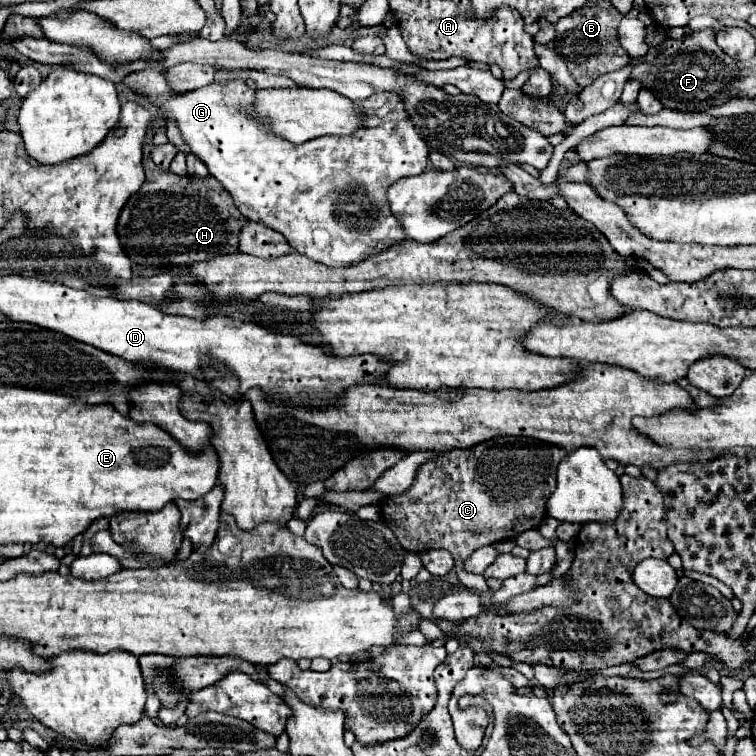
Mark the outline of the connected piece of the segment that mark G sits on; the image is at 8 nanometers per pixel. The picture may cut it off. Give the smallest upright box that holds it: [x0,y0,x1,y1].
[40,10,430,266]

